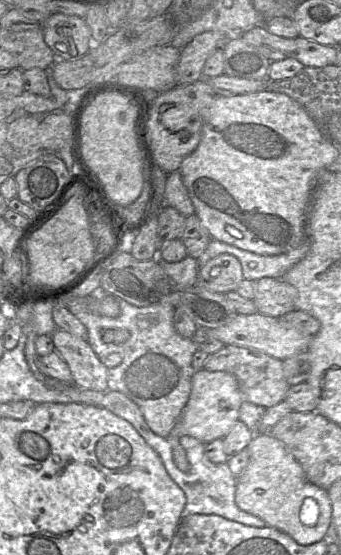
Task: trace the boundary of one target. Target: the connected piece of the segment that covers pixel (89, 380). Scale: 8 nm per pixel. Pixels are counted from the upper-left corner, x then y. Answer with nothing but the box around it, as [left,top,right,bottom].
[51,329,108,392]

